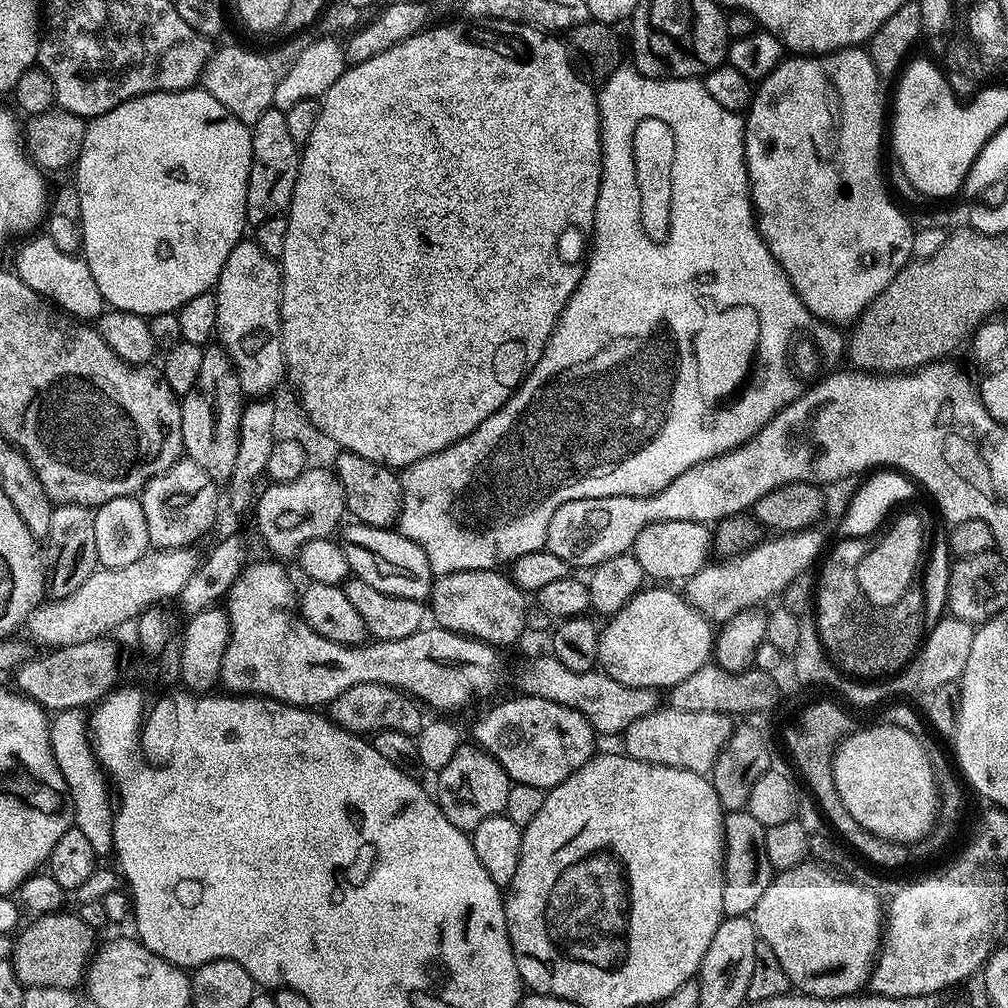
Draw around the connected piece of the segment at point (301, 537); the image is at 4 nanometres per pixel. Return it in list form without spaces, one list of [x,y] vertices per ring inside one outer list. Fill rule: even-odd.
[[[312,466],[290,482],[269,483],[255,501],[255,512],[257,530],[268,543],[269,550],[277,552],[272,554],[295,557],[300,545],[331,537],[337,531],[346,516],[344,491],[335,471]]]

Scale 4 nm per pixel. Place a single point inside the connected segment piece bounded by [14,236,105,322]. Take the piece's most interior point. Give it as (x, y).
(64, 279)

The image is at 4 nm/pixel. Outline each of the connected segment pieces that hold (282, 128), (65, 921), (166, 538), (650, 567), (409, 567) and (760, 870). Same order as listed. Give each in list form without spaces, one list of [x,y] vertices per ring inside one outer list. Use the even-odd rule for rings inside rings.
[[[275,107],[265,110],[262,118],[258,118],[258,122],[251,125],[251,130],[252,165],[250,166],[250,182],[246,186],[246,214],[248,215],[248,224],[255,226],[270,218],[287,213],[294,194],[294,182],[298,182],[301,149],[294,142],[294,138],[290,138],[290,129],[286,126],[284,112]]]
[[[68,910],[36,916],[33,921],[33,924],[25,923],[19,929],[12,946],[10,959],[16,976],[25,988],[62,986],[75,989],[79,980],[81,983],[82,975],[94,950],[93,929],[88,928],[86,922],[82,922],[79,914],[72,913],[71,916]]]
[[[181,458],[169,472],[156,476],[142,489],[142,503],[148,527],[148,543],[156,550],[184,550],[187,544],[200,540],[216,520],[216,508],[200,499],[210,489],[206,470],[193,460]]]
[[[655,520],[638,530],[630,555],[638,558],[638,566],[642,566],[645,577],[652,579],[653,576],[656,582],[684,582],[705,567],[710,558],[711,544],[712,536],[707,524],[693,520]]]
[[[359,522],[345,523],[343,528],[339,533],[338,543],[355,579],[374,586],[374,590],[382,590],[382,594],[421,602],[431,597],[434,571],[424,551],[409,536],[392,528],[375,528]]]
[[[745,810],[730,812],[724,818],[724,889],[722,906],[725,917],[748,916],[758,906],[762,894],[772,885],[774,870],[766,858],[765,827]]]

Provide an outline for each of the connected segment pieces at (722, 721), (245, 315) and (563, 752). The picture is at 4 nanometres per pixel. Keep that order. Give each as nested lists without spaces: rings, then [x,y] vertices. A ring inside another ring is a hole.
[[[660,706],[646,717],[638,718],[622,733],[623,751],[647,764],[661,764],[667,768],[681,768],[687,772],[711,773],[718,754],[732,736],[733,717],[723,712],[695,712]]]
[[[245,238],[230,250],[226,266],[216,279],[219,347],[236,367],[241,393],[248,398],[264,398],[280,383],[285,383],[284,351],[280,341],[280,289],[282,268],[260,249],[255,239]]]
[[[517,695],[490,709],[477,722],[475,743],[504,767],[511,783],[545,790],[558,786],[592,759],[598,733],[587,717],[570,706],[538,696]]]

